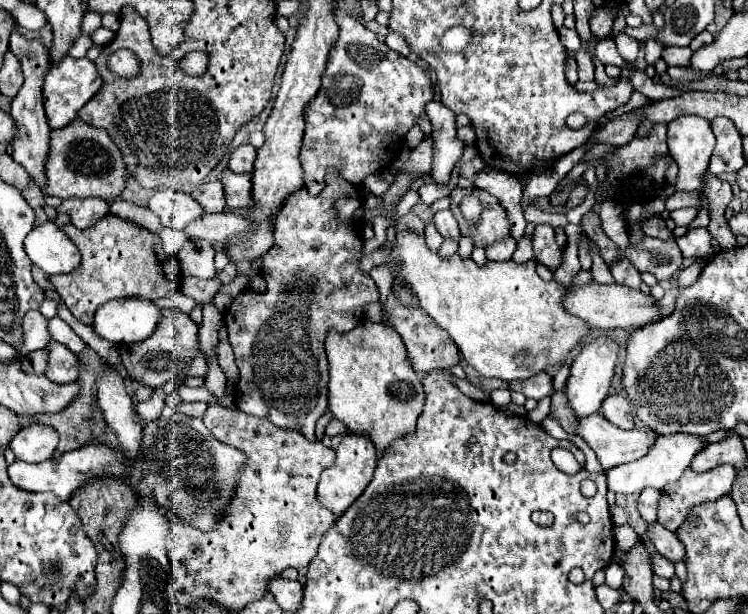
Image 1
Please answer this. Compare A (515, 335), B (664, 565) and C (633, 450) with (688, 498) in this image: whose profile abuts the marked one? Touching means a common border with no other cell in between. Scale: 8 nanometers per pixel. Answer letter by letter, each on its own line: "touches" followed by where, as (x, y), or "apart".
A: apart
B: apart
C: apart

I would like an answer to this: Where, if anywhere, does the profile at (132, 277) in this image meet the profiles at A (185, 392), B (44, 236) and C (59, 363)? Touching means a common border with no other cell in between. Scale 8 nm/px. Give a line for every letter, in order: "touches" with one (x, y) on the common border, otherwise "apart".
A: apart
B: touches (76, 249)
C: apart

